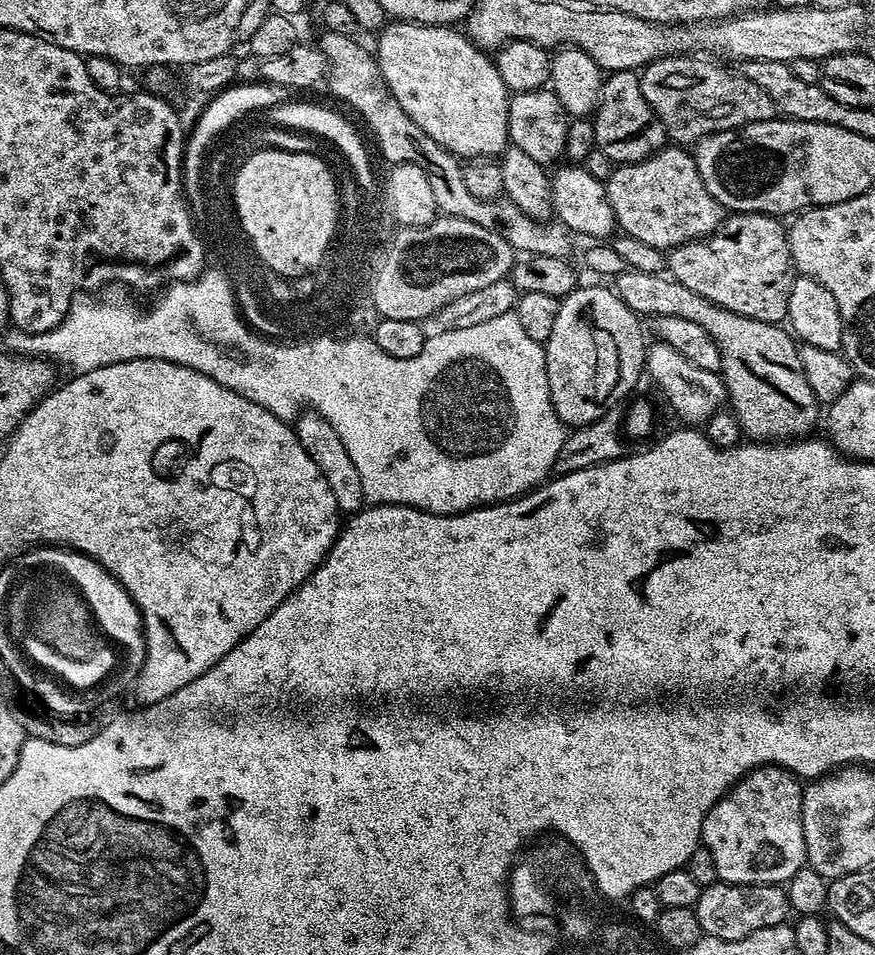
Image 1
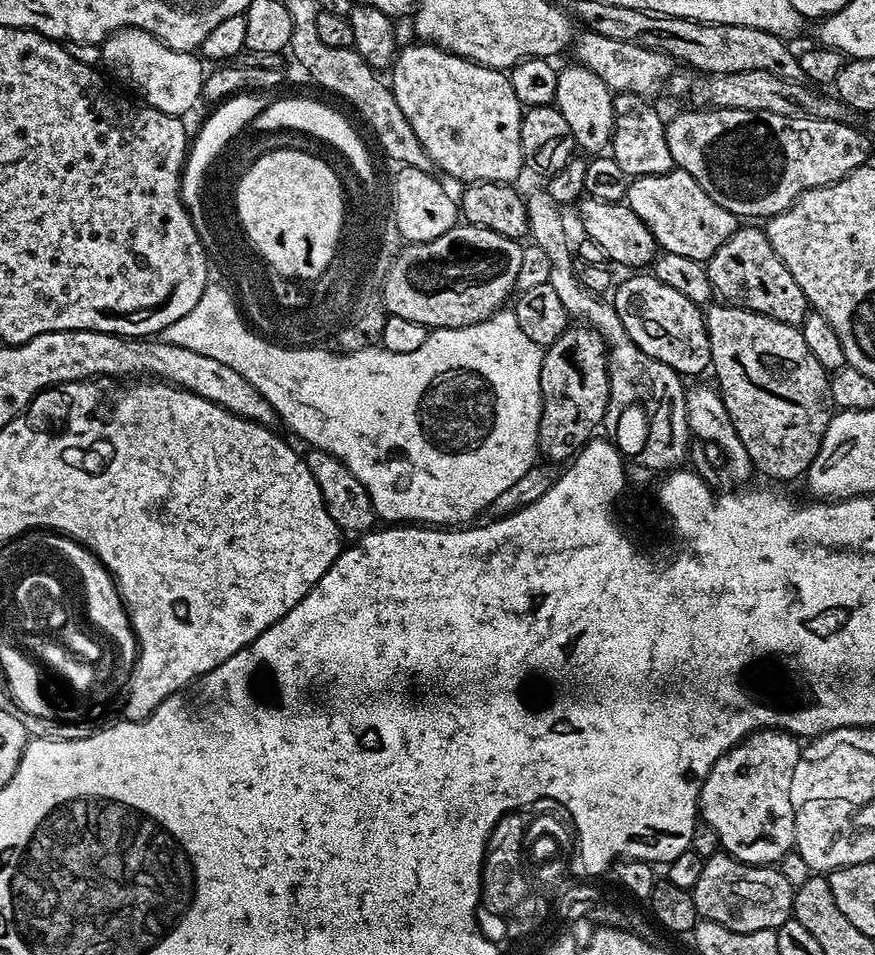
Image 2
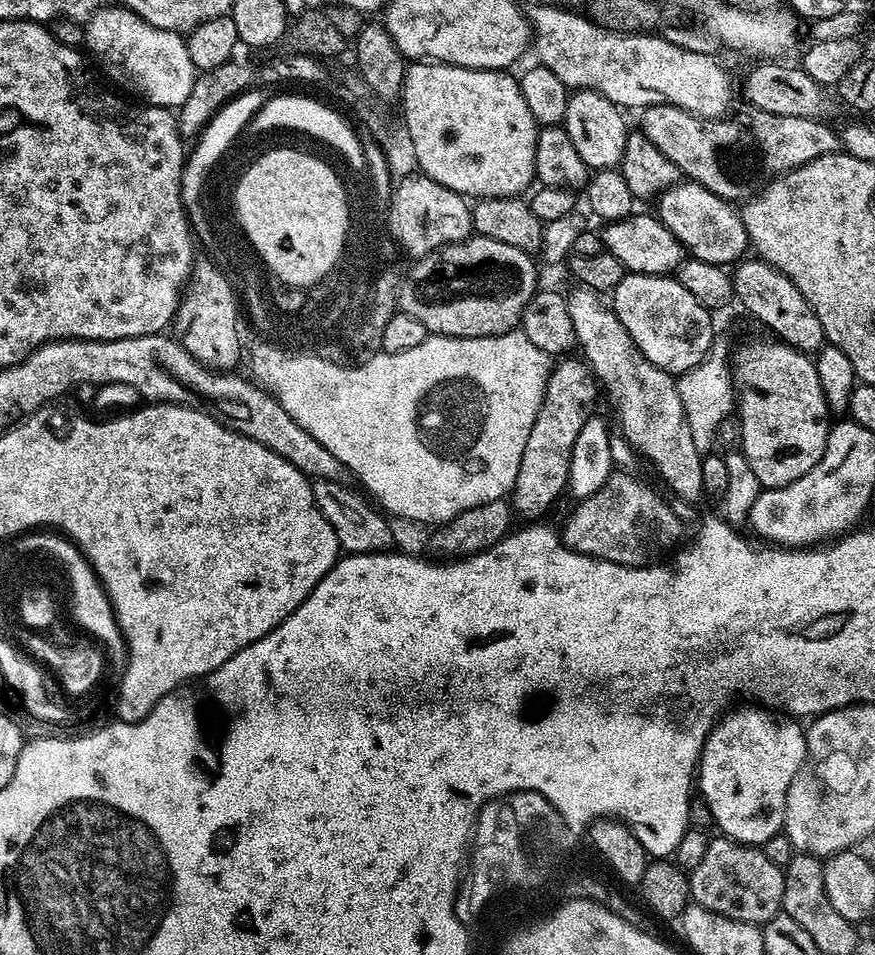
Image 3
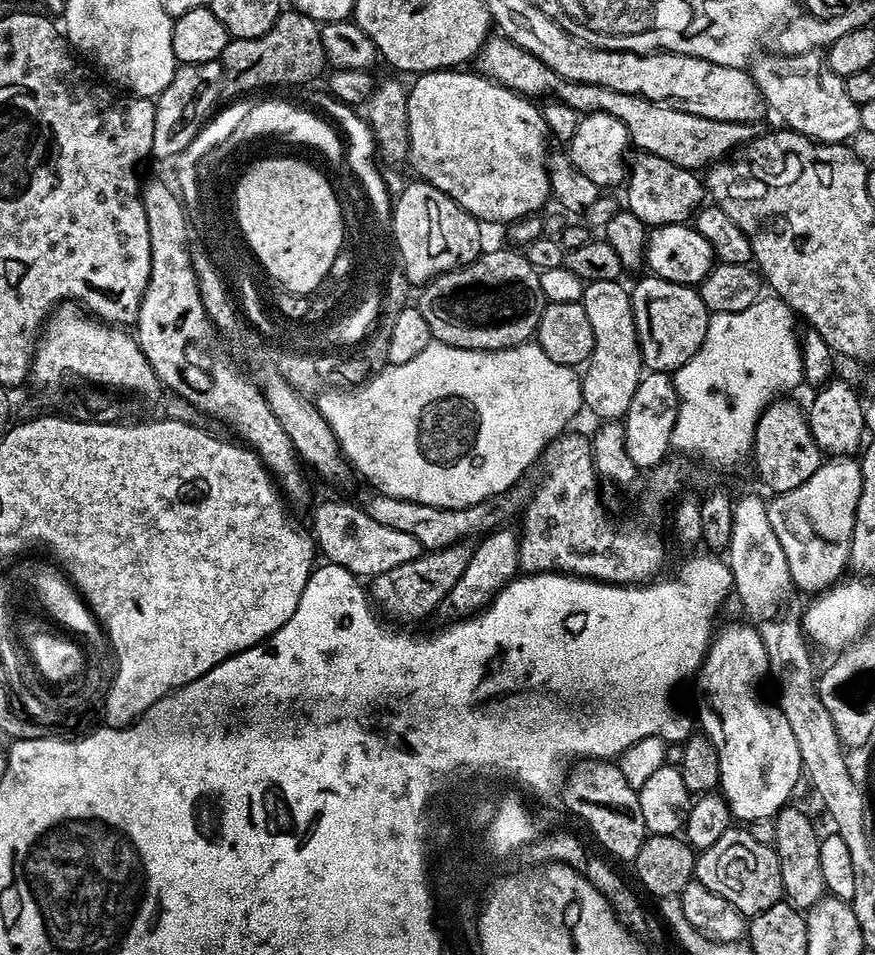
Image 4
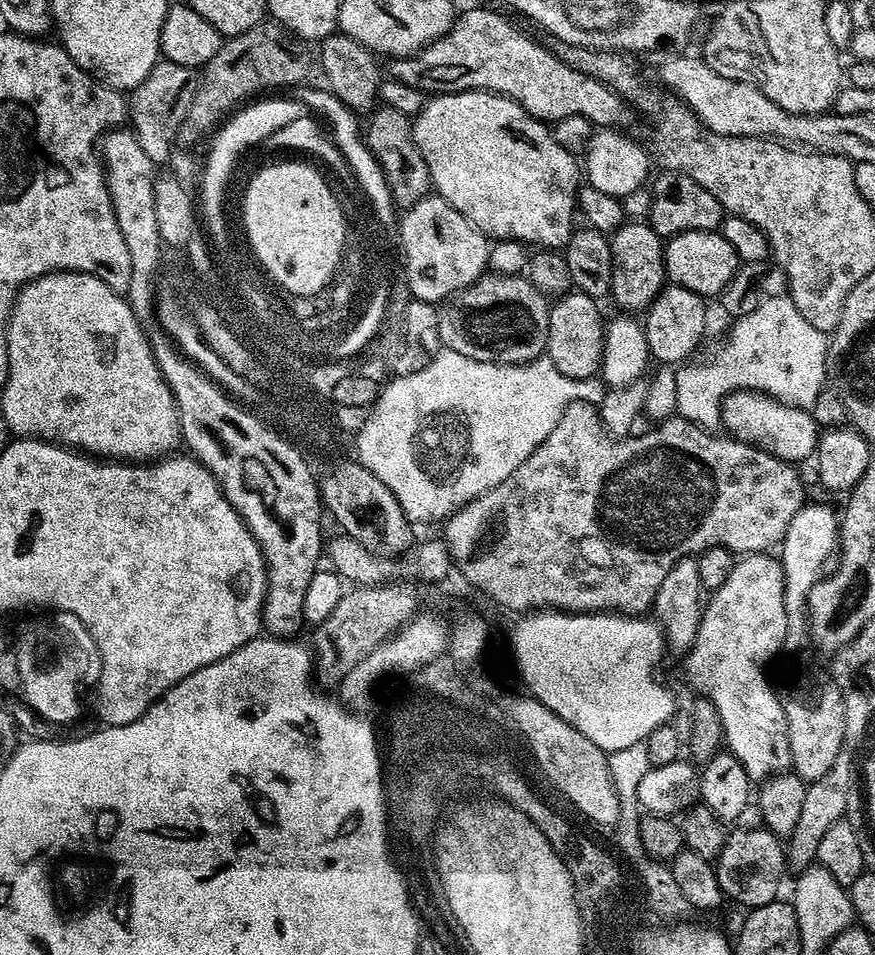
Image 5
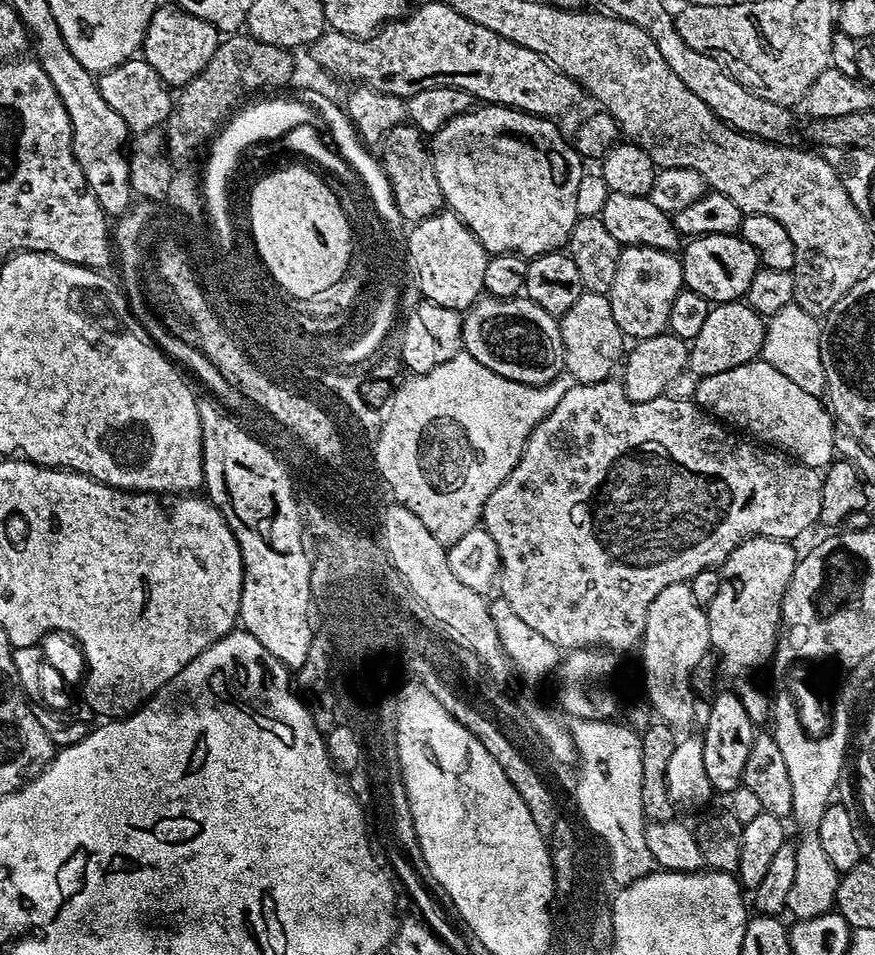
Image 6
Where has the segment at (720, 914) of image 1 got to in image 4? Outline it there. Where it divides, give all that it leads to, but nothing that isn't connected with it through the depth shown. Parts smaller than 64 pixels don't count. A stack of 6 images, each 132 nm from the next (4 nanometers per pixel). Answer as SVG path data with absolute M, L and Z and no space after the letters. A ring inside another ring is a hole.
M733 826L714 842L705 852L696 857L694 878L706 890L714 890L730 906L734 906L746 918L757 916L762 910L781 903L784 896L782 870L778 866L776 849L773 845L763 845L752 838L748 830Z

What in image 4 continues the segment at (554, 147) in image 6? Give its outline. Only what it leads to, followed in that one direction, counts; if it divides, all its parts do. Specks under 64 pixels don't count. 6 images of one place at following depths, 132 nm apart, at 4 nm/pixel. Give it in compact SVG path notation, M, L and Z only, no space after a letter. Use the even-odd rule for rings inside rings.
M441 70L438 72L421 72L415 77L416 80L408 88L408 129L410 130L410 146L408 155L410 164L416 167L416 176L421 180L427 180L438 190L442 190L451 200L458 202L462 210L466 210L475 220L488 224L501 224L507 226L512 221L531 216L541 211L540 207L544 203L549 203L552 191L548 181L548 158L550 155L550 137L548 127L544 121L544 113L539 107L535 108L533 101L526 96L520 96L517 92L510 91L500 84L495 84L493 80L488 80L485 76L469 70Z

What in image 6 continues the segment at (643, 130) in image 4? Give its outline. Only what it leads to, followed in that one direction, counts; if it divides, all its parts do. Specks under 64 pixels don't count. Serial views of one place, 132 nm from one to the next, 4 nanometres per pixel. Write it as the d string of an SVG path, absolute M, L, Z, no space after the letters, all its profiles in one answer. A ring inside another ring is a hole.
M438 2L420 4L411 9L398 20L390 20L373 36L347 36L341 32L325 31L316 43L311 45L312 56L328 72L341 76L344 80L356 80L357 85L373 88L382 94L394 94L405 98L418 94L418 90L430 90L430 86L450 86L458 90L471 92L477 101L488 106L517 108L520 112L528 112L532 116L545 118L561 118L582 97L582 89L574 78L562 74L546 58L534 54L534 50L526 50L526 46L518 46L518 42L510 42L494 30L486 30L486 26L478 26L470 22L470 18L462 18L458 10L450 6L442 6Z

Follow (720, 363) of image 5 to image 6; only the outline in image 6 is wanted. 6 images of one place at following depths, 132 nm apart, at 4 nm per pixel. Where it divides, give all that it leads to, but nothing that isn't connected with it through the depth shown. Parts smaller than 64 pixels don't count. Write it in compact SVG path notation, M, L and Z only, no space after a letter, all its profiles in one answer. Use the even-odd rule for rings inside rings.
M796 303L783 307L778 314L767 321L765 342L761 357L795 385L807 393L821 397L826 387L825 370L821 360L821 323L819 319L806 314Z

